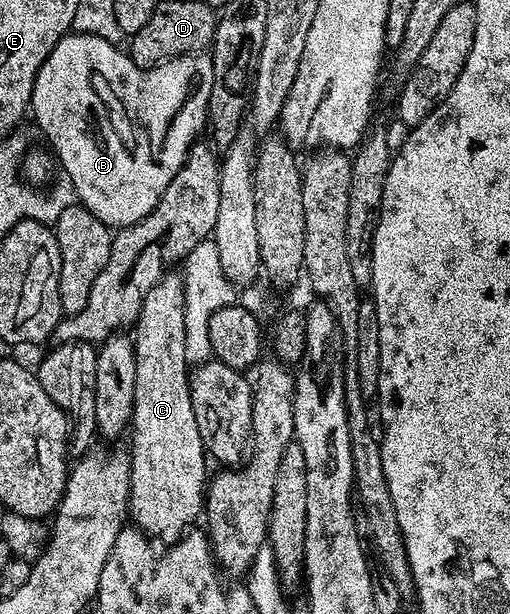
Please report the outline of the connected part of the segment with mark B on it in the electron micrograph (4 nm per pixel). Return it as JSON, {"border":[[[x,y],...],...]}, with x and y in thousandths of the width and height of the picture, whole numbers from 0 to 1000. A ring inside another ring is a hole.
{"border":[[[135,52],[110,72],[104,85],[96,85],[96,91],[84,99],[84,109],[73,117],[57,179],[63,187],[69,184],[69,199],[76,204],[78,215],[92,223],[94,235],[90,233],[90,236],[104,246],[114,269],[116,264],[124,269],[124,277],[131,282],[125,283],[129,295],[137,296],[139,305],[147,308],[149,324],[167,340],[182,345],[182,352],[190,352],[190,358],[198,358],[208,368],[239,371],[269,365],[284,352],[292,352],[292,345],[300,345],[308,326],[316,326],[324,306],[331,306],[339,287],[347,287],[347,280],[363,267],[375,236],[396,220],[390,218],[396,212],[400,217],[402,207],[408,204],[406,164],[410,163],[410,150],[418,150],[418,104],[412,86],[365,88],[353,94],[320,101],[312,107],[302,107],[298,114],[280,114],[259,98],[255,86],[241,83],[239,88],[227,70],[194,62],[188,55]]]}

